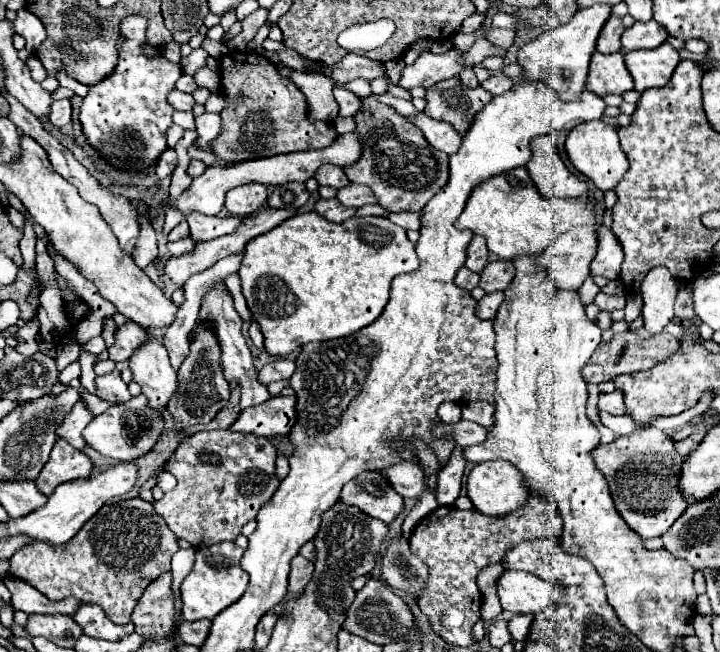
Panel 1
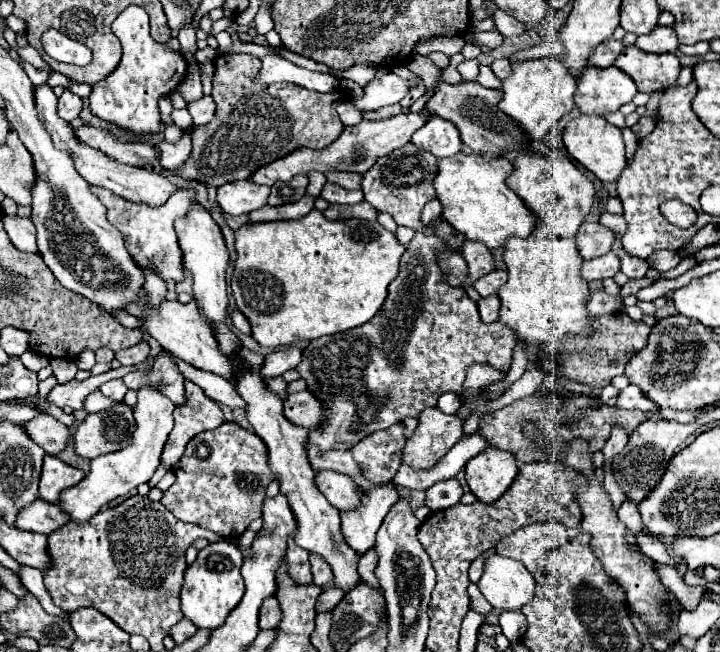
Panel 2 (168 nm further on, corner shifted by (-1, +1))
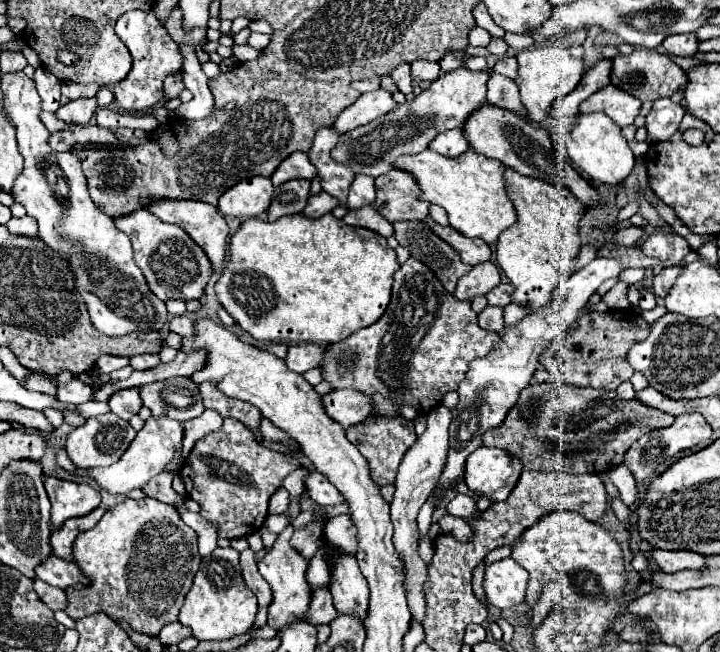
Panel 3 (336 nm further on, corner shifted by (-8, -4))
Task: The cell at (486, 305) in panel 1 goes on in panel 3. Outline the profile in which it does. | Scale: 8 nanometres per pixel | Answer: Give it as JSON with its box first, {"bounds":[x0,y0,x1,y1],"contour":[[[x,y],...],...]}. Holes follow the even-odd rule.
{"bounds":[478,305,504,333],"contour":[[[486,305],[484,311],[478,315],[478,323],[480,323],[482,329],[502,333],[502,329],[504,329],[504,309],[496,307],[496,305],[494,307]]]}

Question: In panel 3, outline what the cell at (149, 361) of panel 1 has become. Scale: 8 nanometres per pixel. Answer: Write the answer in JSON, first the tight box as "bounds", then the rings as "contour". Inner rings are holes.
{"bounds":[88,417,182,495],"contour":[[[150,417],[144,427],[138,431],[136,439],[130,443],[126,453],[118,459],[118,463],[110,467],[88,469],[88,475],[94,479],[100,491],[108,491],[112,495],[128,495],[134,489],[142,489],[146,481],[158,475],[164,469],[176,469],[180,461],[182,449],[182,423],[170,417]]]}

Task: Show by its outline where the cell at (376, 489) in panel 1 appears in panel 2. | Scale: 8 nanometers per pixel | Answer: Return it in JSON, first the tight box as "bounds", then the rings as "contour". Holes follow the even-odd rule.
{"bounds":[315,470,359,508],"contour":[[[323,470],[315,474],[315,484],[321,490],[321,494],[337,508],[355,508],[355,504],[359,504],[359,492],[355,490],[355,482],[339,472],[331,472],[331,470]]]}

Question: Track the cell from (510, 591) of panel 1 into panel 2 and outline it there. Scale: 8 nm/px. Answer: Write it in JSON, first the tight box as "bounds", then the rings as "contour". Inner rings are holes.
{"bounds":[477,554,535,610],"contour":[[[497,554],[485,560],[477,586],[485,600],[499,610],[521,610],[535,592],[535,580],[529,570],[521,562]]]}

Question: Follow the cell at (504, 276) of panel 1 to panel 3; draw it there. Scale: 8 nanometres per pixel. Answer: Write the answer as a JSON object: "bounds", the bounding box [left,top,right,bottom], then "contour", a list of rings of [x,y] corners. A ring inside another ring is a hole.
{"bounds":[486,283,514,307],"contour":[[[500,283],[500,285],[496,285],[496,287],[486,295],[488,305],[502,305],[502,307],[506,307],[508,303],[512,303],[512,291],[514,291],[512,283]]]}

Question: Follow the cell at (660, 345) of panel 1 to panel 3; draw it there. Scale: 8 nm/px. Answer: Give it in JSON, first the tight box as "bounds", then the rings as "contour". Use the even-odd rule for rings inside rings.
{"bounds":[540,311,650,391],"contour":[[[608,311],[608,313],[586,313],[580,317],[578,329],[562,339],[554,339],[542,353],[540,363],[546,367],[554,381],[562,381],[576,387],[594,387],[614,391],[620,383],[634,375],[634,369],[626,361],[630,345],[644,341],[650,333],[650,325],[634,311]]]}

